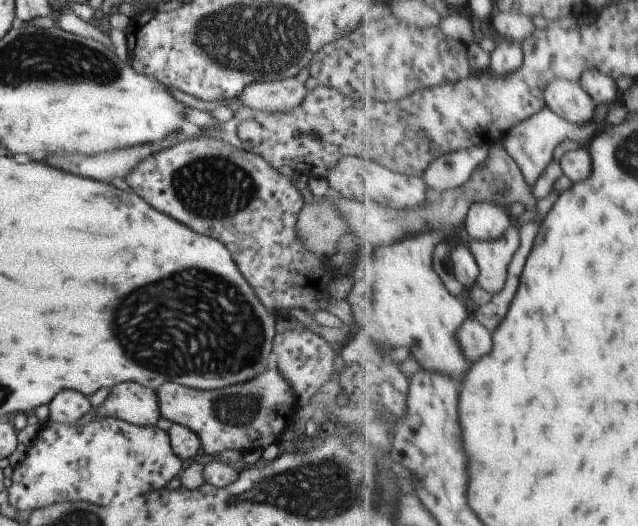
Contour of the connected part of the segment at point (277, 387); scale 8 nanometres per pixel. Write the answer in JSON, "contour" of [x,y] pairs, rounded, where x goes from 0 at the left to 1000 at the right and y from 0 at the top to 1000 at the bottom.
{"contour":[[[431,698],[415,703],[378,734],[299,745],[293,736],[255,726],[243,749],[251,791],[299,816],[309,827],[313,852],[321,863],[337,863],[346,856],[371,856],[376,861],[412,856],[422,844],[440,837],[445,814],[464,791],[461,751]]]}

